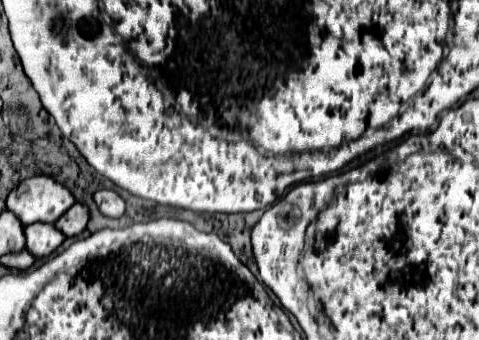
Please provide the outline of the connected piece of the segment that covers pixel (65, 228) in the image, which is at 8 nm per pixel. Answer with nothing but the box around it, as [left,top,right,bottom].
[55,204,89,236]

